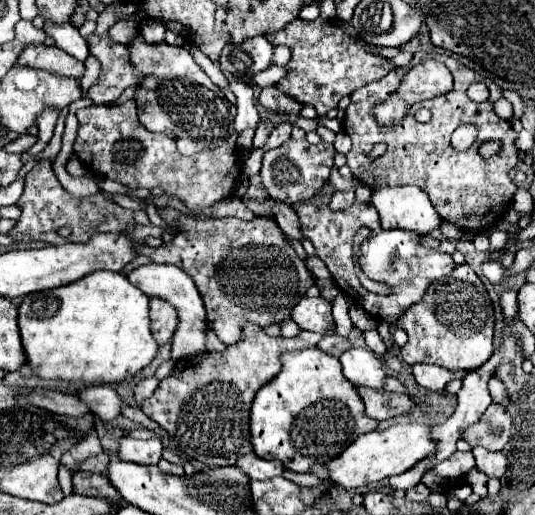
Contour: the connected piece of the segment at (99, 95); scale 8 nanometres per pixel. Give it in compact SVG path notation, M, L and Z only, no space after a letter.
M90 35L86 41L90 47L90 53L98 57L102 65L102 77L88 91L88 95L96 105L112 103L122 95L126 87L138 85L142 81L130 63L126 45L110 41L108 35L106 37Z

